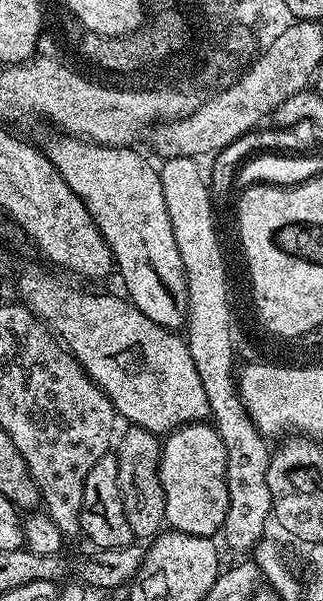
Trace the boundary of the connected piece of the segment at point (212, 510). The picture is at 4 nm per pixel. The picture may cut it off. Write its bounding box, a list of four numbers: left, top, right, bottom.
[160,423,229,537]

